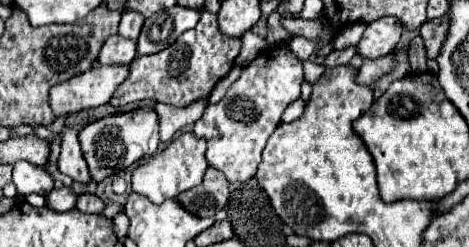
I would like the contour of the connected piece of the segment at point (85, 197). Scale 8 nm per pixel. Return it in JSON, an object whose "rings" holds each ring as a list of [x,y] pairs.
{"rings":[[[81,194],[77,198],[77,208],[81,212],[89,212],[89,214],[101,214],[105,208],[105,202],[97,196],[97,194]]]}

